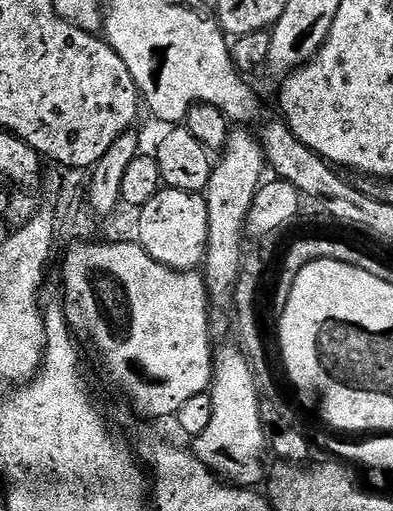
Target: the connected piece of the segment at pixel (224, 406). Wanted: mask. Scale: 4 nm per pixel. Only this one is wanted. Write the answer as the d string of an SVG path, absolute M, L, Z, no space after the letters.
M238 347L215 348L215 375L209 389L209 395L213 402L213 418L209 421L209 427L205 434L194 437L193 451L195 457L202 462L207 469L214 472L216 477L222 478L226 483L240 488L254 489L255 484L264 483L265 464L263 468L263 455L269 452L269 432L261 420L261 392L254 384L254 374L248 366L246 359Z

